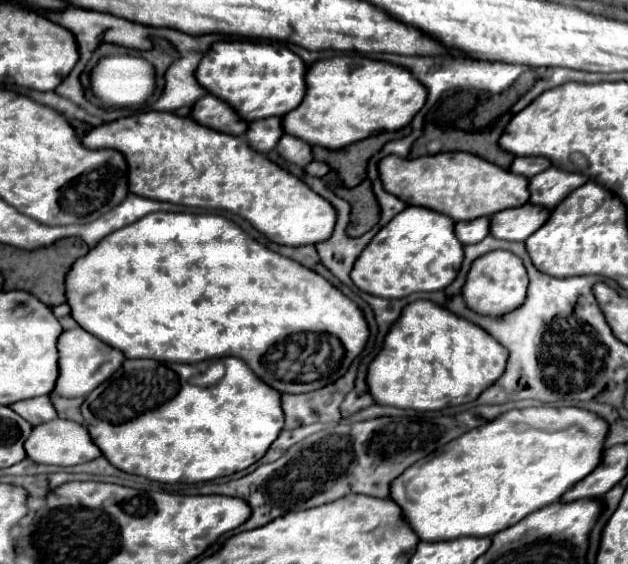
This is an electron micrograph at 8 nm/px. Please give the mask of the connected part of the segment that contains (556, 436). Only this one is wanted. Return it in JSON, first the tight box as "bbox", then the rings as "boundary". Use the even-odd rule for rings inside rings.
{"bbox":[390,406,608,542],"boundary":[[[576,406],[510,410],[496,420],[466,432],[452,444],[438,448],[432,456],[412,464],[412,468],[392,482],[390,496],[396,498],[420,540],[440,542],[460,536],[492,536],[514,526],[528,514],[560,500],[564,492],[588,476],[602,462],[606,434],[608,422],[602,416]],[[518,424],[524,424],[526,430],[518,430]]]}

